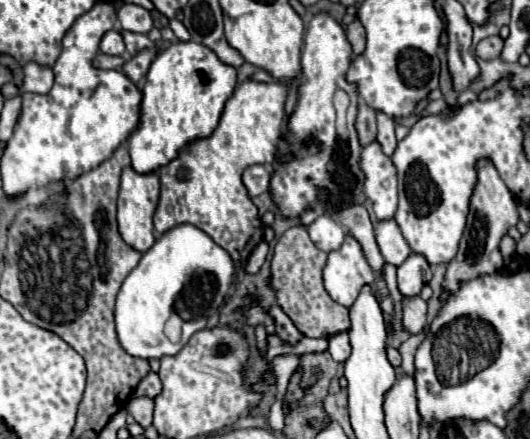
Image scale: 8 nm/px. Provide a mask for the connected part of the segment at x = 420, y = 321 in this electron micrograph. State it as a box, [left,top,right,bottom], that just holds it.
[403,295,427,335]

